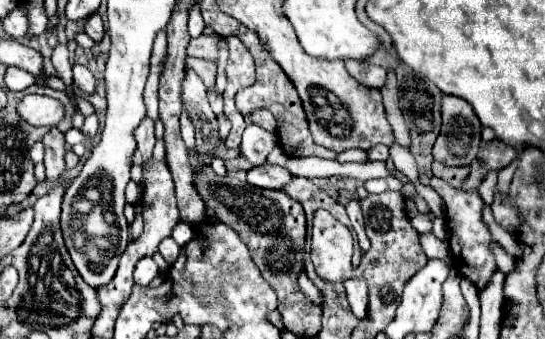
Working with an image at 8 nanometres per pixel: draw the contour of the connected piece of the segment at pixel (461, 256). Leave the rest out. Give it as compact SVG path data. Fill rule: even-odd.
M431 178L429 186L433 186L445 202L445 220L447 220L447 228L449 228L449 246L451 246L453 264L461 272L461 276L469 278L481 290L491 280L491 274L497 270L495 258L489 252L491 234L481 220L483 200L475 190L457 190L441 178Z

